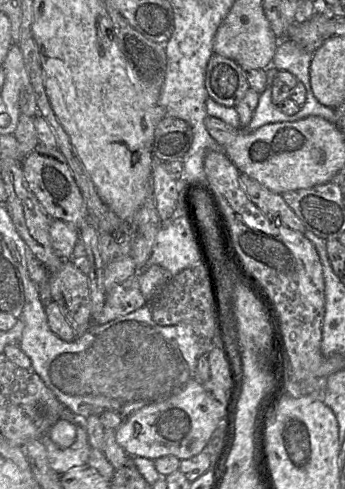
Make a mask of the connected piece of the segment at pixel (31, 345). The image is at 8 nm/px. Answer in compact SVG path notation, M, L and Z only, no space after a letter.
M26 246L25 256L16 255L20 262L20 270L22 274L23 291L25 295L25 303L19 320L23 320L24 329L19 347L30 358L33 371L42 379L44 384L52 390L59 402L68 408L75 415L87 418L90 415L100 415L104 411L114 411L119 413L124 419L130 416L135 411L153 404L164 401L171 396L180 392L187 382L196 375L196 366L199 357L201 356L200 338L196 335L193 328L189 324L178 323L176 326L161 326L154 322L152 318L150 304L112 321L102 325L92 324L89 329L80 337L76 337L73 341L64 341L52 332L48 325L47 316L44 306L39 296L39 286L35 284L29 277L27 271L27 260L29 258L29 250Z

